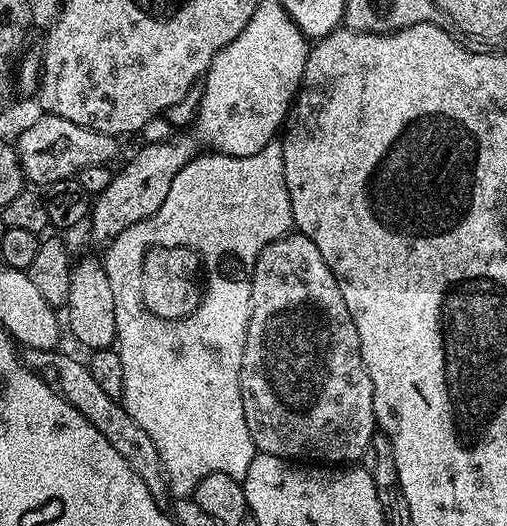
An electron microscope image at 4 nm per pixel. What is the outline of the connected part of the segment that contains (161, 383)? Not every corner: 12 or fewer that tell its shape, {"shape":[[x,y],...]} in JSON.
{"shape":[[281,140],[199,155],[105,246],[121,402],[175,498],[255,455]]}

